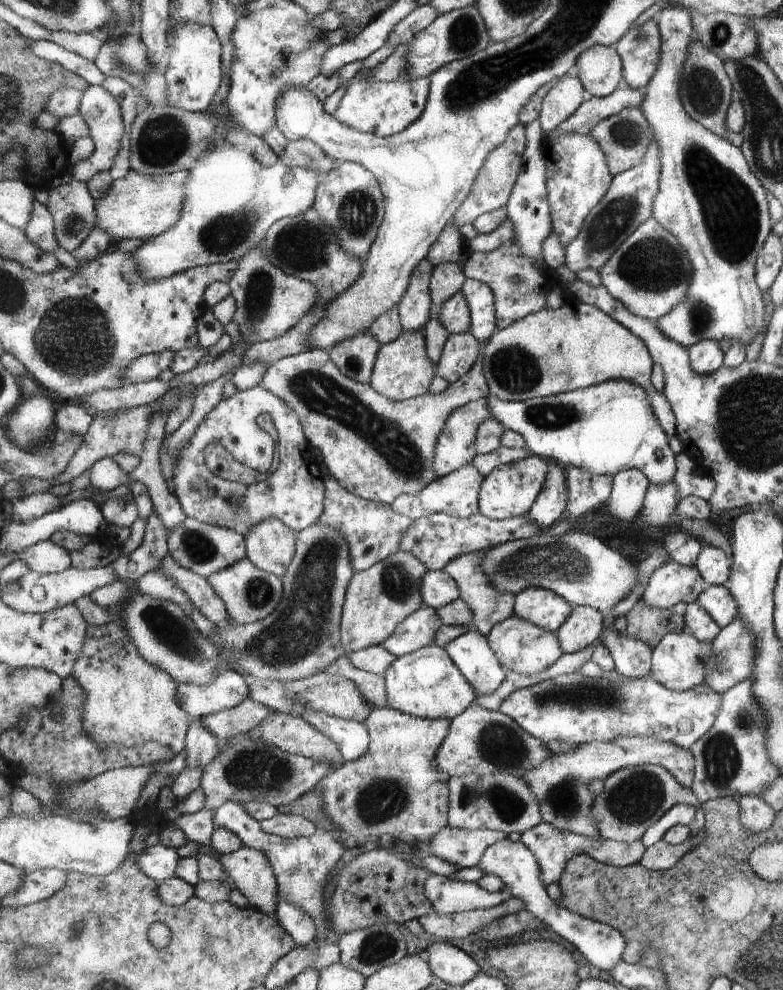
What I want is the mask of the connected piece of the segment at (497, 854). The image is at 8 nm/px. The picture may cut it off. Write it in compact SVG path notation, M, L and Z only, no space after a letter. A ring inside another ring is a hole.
M507 838L497 841L485 850L483 858L479 860L477 868L484 875L498 876L505 882L505 888L495 893L497 900L493 904L503 904L507 900L523 900L527 904L533 916L549 924L550 929L570 942L582 954L582 956L595 967L601 970L613 970L624 957L626 951L626 938L622 932L609 924L601 924L590 918L581 918L576 912L571 912L563 906L559 906L552 896L549 896L548 889L544 882L544 873L541 872L540 861L537 860L532 849L522 840L514 841Z

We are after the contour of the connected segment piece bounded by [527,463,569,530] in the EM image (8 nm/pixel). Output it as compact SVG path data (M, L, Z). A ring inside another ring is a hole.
M549 463L544 490L527 516L547 530L564 518L568 498L568 477L563 476L562 469L557 464Z

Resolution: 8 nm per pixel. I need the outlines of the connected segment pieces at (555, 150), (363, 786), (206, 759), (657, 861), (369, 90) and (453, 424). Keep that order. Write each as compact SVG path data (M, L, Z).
M549 131L545 140L544 154L548 157L548 190L553 232L567 248L580 235L593 208L608 195L614 176L609 168L608 157L595 136L561 134Z
M389 707L373 709L364 723L371 735L367 754L353 762L343 762L320 782L325 814L337 824L337 830L350 833L358 840L389 834L393 838L405 836L419 842L431 842L433 836L449 824L450 789L446 786L451 776L437 764L437 750L449 736L452 720L417 718Z
M201 719L191 720L190 728L184 750L187 752L184 768L201 766L205 770L217 758L221 741L201 724Z
M689 836L689 840L678 845L669 844L667 840L663 839L661 842L657 842L655 846L646 848L641 863L645 865L645 868L652 871L671 870L689 852L691 844L693 844L693 836Z
M405 78L393 82L353 82L341 101L341 106L333 109L333 114L347 126L358 131L387 138L403 132L417 122L427 106L430 86L429 78Z
M487 399L477 400L453 410L440 439L437 440L433 468L438 478L457 472L465 464L472 464L477 454L476 440L479 427L489 420L491 408Z

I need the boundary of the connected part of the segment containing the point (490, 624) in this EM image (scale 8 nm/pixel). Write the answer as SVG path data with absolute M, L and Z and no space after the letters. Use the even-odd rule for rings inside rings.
M487 551L465 554L451 560L444 569L449 576L453 577L453 580L457 581L461 590L461 598L469 604L469 608L475 614L473 616L473 624L475 624L473 629L487 637L497 624L516 614L516 596L509 594L509 592L501 592L493 584L493 580L489 580L489 574L485 572L485 558L487 558Z

